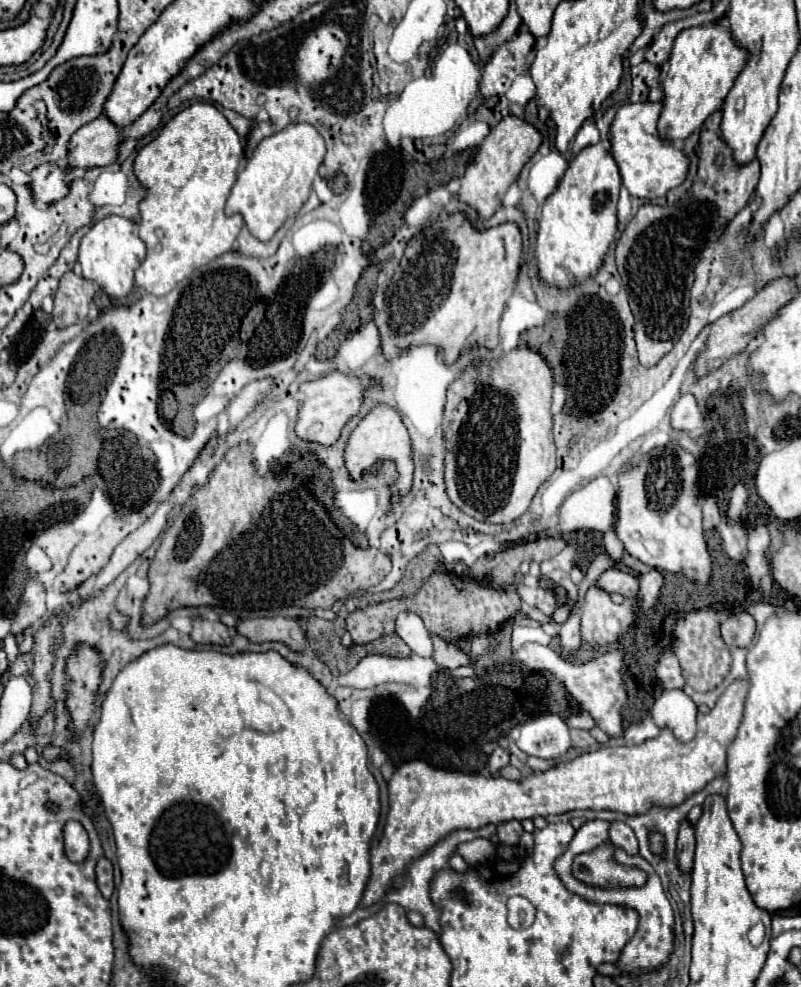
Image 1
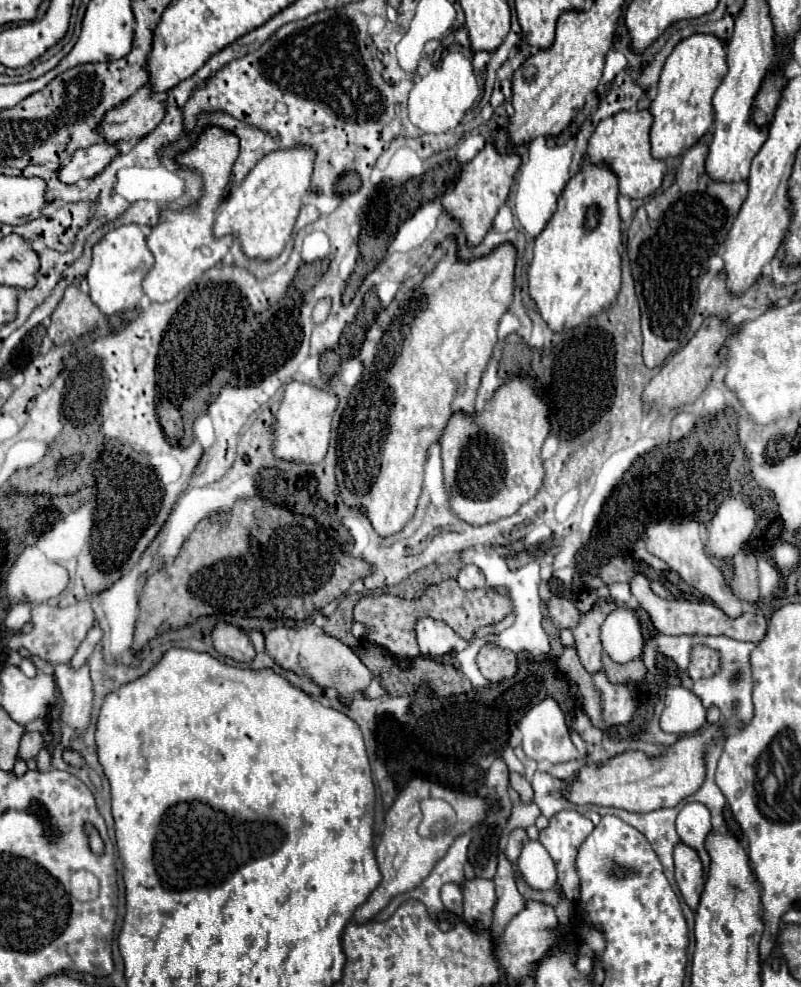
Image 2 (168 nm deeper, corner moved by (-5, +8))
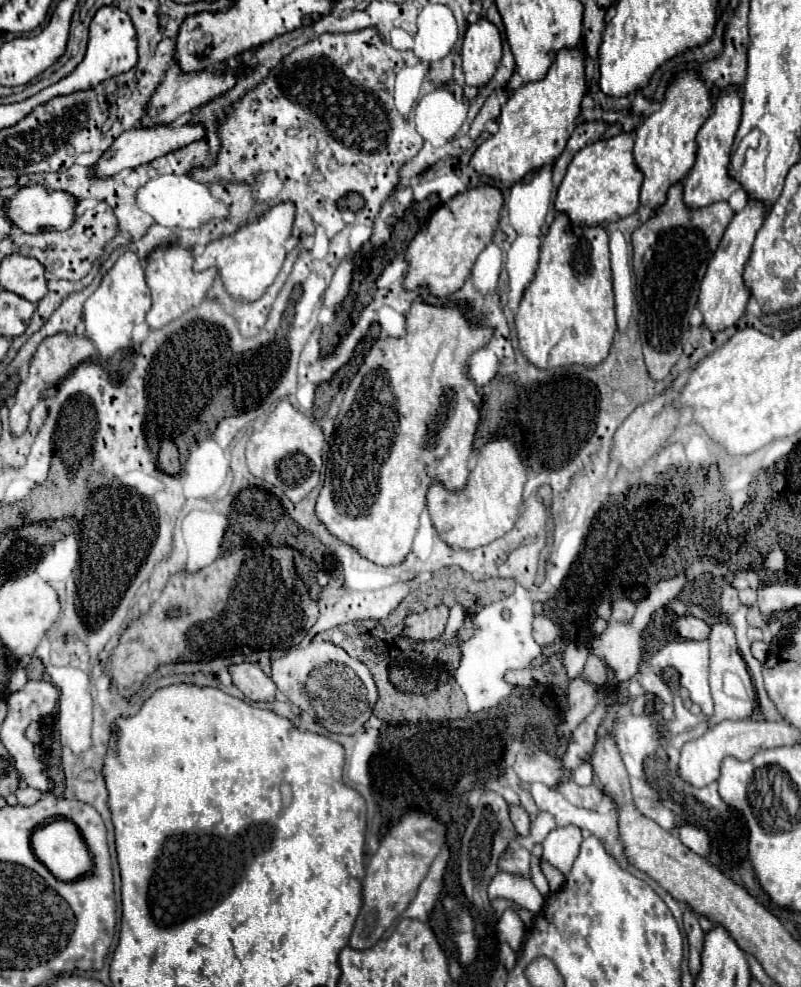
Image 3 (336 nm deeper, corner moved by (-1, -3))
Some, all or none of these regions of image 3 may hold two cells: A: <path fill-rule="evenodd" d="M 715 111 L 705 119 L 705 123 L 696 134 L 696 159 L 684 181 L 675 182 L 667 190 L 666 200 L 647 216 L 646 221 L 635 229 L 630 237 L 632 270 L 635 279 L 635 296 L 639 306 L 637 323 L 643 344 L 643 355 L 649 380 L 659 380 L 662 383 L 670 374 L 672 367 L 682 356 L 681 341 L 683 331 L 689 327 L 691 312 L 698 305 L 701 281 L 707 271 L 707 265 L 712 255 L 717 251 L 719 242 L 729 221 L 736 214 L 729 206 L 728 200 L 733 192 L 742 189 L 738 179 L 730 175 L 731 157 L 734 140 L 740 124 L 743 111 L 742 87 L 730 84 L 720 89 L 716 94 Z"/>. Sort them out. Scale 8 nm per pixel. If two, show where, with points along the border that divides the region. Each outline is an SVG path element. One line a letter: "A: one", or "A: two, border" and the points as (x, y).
A: two, border (684, 181), (682, 198), (688, 206), (694, 208), (703, 207), (719, 200), (726, 201)

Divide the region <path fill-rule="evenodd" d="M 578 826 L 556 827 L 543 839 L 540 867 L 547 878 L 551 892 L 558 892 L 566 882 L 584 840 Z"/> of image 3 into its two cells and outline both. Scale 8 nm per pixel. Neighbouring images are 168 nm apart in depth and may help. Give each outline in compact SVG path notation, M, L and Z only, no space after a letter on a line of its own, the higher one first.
M567 825L556 827L543 839L543 856L540 861L546 862L564 875L569 875L584 840L578 826Z
M541 862L540 867L547 878L550 891L558 892L558 890L563 887L566 882L566 875L564 875L562 872L559 872L559 870L554 868L554 866L551 866L546 862Z

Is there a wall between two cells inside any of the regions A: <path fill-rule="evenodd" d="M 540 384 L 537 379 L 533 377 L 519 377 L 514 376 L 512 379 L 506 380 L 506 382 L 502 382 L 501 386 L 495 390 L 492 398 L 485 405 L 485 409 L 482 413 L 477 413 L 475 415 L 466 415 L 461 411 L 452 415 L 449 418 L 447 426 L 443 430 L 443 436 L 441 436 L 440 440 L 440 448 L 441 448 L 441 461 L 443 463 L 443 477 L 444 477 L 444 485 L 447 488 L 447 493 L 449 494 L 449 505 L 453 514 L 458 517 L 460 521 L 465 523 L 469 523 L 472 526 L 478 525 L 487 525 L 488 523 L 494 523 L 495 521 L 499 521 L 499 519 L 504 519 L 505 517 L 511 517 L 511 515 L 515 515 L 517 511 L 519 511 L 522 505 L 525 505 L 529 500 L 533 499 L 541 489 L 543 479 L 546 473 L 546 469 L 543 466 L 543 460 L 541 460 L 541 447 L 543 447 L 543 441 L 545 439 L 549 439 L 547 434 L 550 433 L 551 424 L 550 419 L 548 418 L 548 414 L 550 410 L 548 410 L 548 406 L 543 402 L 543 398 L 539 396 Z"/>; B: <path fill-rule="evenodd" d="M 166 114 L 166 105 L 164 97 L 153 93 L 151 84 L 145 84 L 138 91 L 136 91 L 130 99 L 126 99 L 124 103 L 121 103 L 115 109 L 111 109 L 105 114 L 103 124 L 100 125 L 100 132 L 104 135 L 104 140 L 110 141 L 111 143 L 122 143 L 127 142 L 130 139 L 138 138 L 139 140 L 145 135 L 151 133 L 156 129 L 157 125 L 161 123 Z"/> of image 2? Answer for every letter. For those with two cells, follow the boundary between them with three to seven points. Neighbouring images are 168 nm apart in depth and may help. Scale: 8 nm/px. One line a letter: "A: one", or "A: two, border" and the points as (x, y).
A: one
B: one

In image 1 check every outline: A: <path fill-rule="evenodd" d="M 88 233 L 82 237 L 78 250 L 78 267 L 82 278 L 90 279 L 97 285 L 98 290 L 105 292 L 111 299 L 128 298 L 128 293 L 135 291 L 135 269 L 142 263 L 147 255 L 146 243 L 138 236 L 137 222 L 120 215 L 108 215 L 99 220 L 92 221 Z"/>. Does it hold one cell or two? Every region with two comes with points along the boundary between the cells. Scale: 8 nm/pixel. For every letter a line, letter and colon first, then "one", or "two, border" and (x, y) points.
A: one

